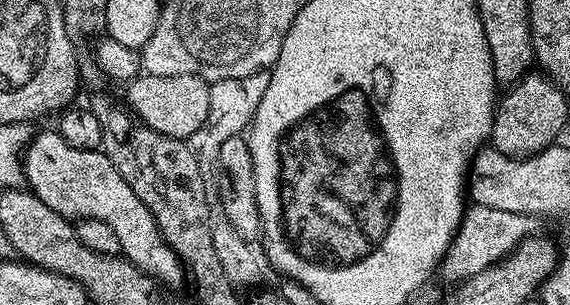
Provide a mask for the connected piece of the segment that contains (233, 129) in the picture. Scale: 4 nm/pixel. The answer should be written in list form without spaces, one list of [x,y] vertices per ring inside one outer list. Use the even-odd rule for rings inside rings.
[[[270,70],[249,73],[249,77],[236,79],[222,79],[209,87],[209,115],[189,140],[193,153],[201,165],[201,173],[207,190],[207,200],[211,206],[211,236],[213,249],[221,265],[225,269],[225,277],[235,284],[236,288],[251,287],[255,289],[259,283],[259,259],[261,263],[261,247],[258,242],[252,241],[248,236],[240,233],[237,228],[227,220],[221,202],[221,147],[229,137],[243,135],[245,128],[254,119],[257,105],[261,105],[261,97],[265,97],[265,89],[269,89]]]

